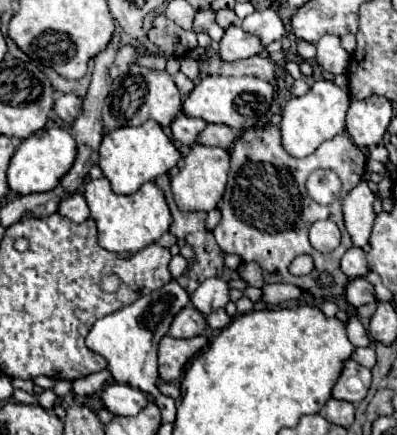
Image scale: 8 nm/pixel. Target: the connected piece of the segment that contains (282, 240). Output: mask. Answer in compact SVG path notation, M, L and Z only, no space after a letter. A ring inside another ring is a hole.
M266 121L264 125L246 129L234 143L234 151L230 151L228 185L218 205L222 213L222 221L212 231L216 237L216 243L220 245L224 253L236 253L242 257L242 261L256 261L264 271L266 283L292 283L300 287L302 291L312 293L316 299L342 295L346 289L348 277L340 269L340 259L352 247L350 235L342 223L342 199L354 185L358 185L358 181L364 175L364 167L366 167L364 153L358 149L358 145L350 141L346 133L324 141L310 157L296 159L288 155L286 149L282 147L282 135L278 125ZM314 169L332 169L340 177L342 181L340 199L336 199L330 205L318 205L316 201L308 197L306 177ZM318 219L330 219L342 231L342 243L332 253L320 253L308 241L308 229ZM302 253L312 255L316 267L310 275L294 277L290 275L288 265L296 255L302 255ZM322 273L330 275L334 283L320 285L318 277Z

